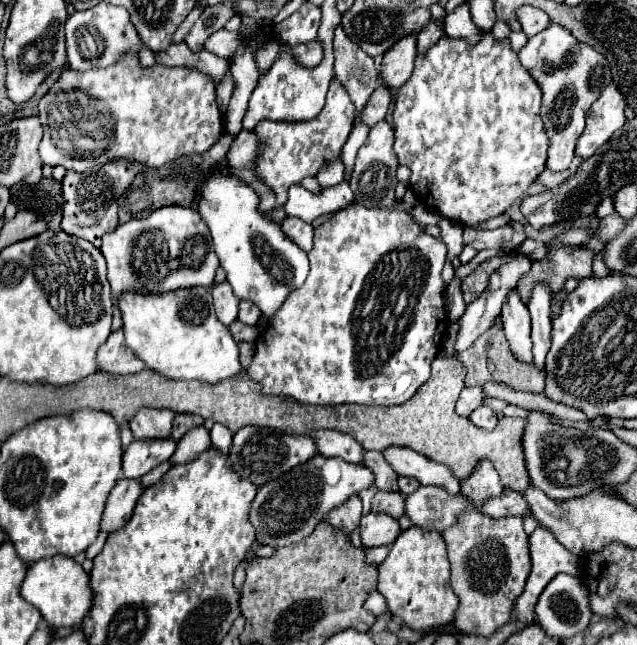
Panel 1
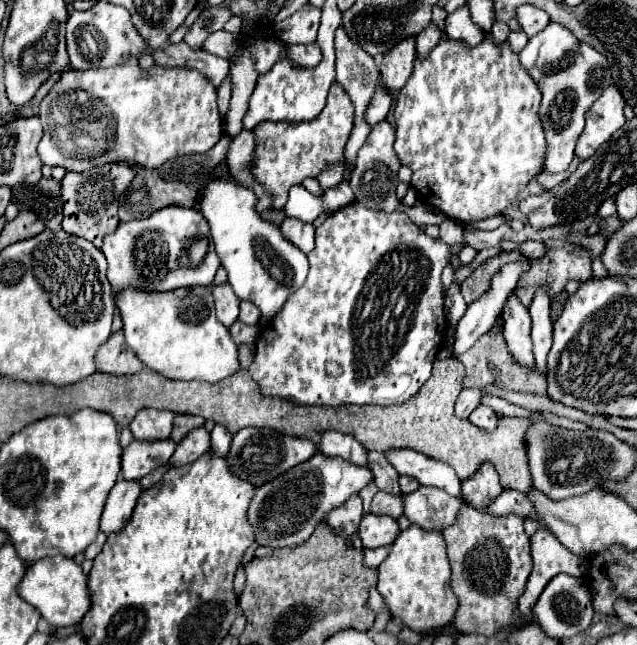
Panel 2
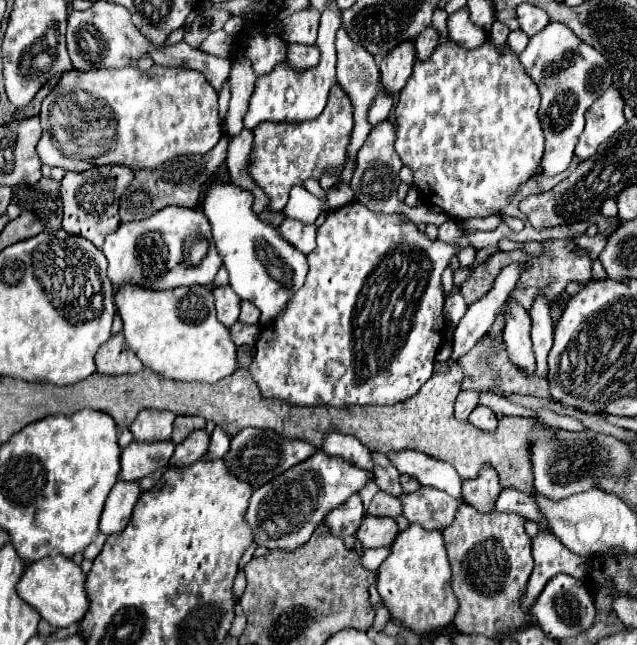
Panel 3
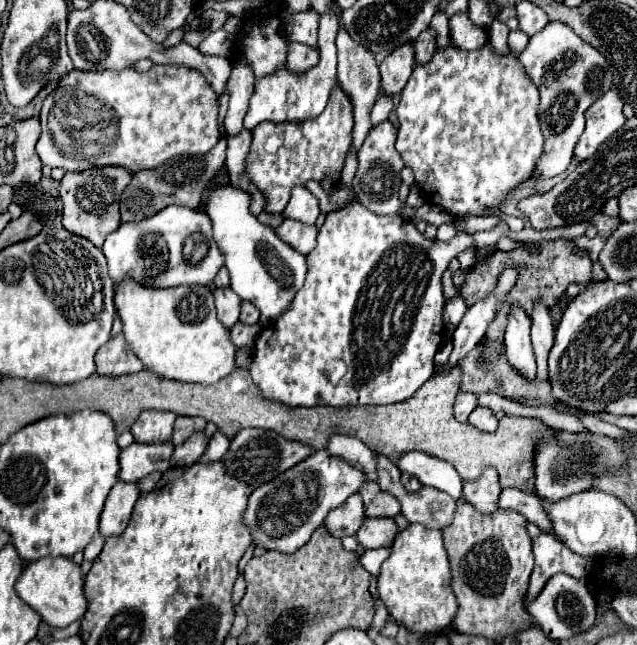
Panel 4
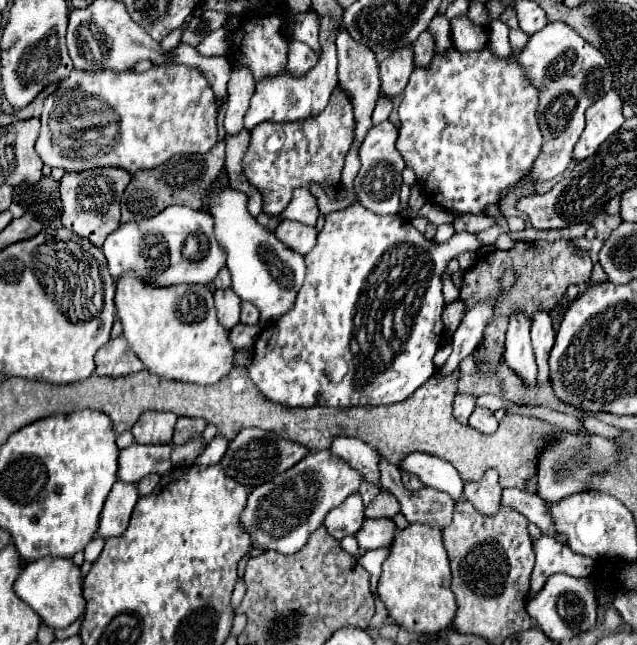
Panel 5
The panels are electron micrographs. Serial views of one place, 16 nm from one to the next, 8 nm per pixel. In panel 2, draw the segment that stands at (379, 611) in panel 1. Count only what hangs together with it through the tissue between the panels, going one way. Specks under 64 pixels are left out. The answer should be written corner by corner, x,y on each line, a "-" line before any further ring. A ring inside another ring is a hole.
376,587
370,589
369,598
366,607
378,614
382,609
386,608
383,597
378,593

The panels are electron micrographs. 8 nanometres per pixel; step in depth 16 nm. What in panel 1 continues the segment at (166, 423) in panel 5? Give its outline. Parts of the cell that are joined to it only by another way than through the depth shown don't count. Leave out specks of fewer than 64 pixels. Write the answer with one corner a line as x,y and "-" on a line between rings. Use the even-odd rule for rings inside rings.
140,408
140,412
130,420
130,428
136,440
168,438
172,428
174,412
166,408

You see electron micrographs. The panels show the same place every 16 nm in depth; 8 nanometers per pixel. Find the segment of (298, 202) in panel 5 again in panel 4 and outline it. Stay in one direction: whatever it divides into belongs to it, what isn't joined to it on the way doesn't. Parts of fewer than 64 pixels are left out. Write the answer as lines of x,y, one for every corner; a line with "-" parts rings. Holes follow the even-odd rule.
296,186
284,210
284,216
292,220
300,220
304,224
314,224
316,218
320,216
320,200
314,198
304,186

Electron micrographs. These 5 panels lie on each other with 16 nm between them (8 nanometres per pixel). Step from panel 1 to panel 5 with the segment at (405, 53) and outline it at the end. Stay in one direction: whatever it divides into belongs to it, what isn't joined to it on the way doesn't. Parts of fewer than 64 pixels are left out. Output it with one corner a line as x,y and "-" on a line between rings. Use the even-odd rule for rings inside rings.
412,46
398,48
386,60
380,62
380,82
384,96
398,96
402,94
408,78
414,70
414,52

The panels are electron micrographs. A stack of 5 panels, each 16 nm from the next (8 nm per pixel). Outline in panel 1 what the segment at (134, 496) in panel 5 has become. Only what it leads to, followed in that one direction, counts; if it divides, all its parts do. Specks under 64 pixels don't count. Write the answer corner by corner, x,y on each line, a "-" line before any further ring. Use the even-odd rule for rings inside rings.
120,478
108,496
108,504
102,516
102,530
114,532
122,528
130,520
136,500
140,498
142,492
144,492
144,486
140,480

